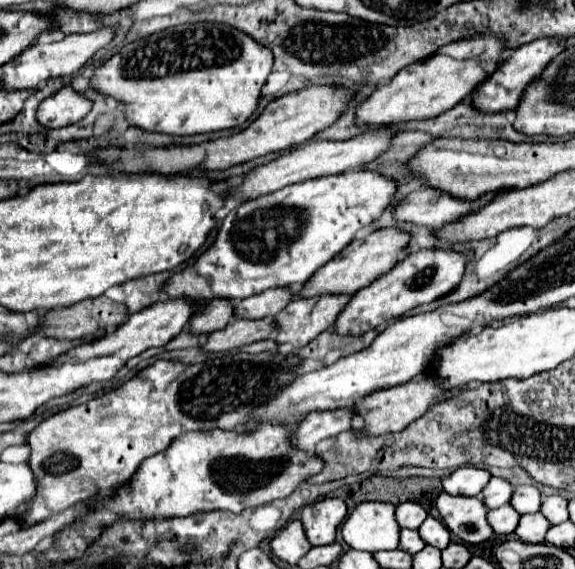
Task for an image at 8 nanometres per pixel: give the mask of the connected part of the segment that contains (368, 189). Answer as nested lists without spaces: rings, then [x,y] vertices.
[[[369,169],[347,171],[339,175],[327,175],[317,179],[307,179],[301,183],[287,185],[275,193],[261,195],[257,199],[245,201],[229,211],[223,219],[217,241],[197,259],[193,267],[175,273],[165,291],[171,297],[189,297],[195,301],[209,301],[213,297],[227,297],[227,299],[245,299],[249,295],[263,293],[271,287],[281,285],[303,285],[311,279],[311,275],[339,255],[357,235],[361,227],[371,225],[377,221],[383,211],[391,205],[391,199],[397,191],[397,181]]]

